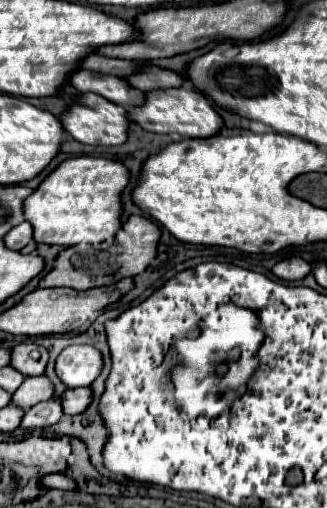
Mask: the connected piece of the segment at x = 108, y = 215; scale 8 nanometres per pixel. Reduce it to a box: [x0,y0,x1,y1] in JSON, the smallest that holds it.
[24,157,130,247]

